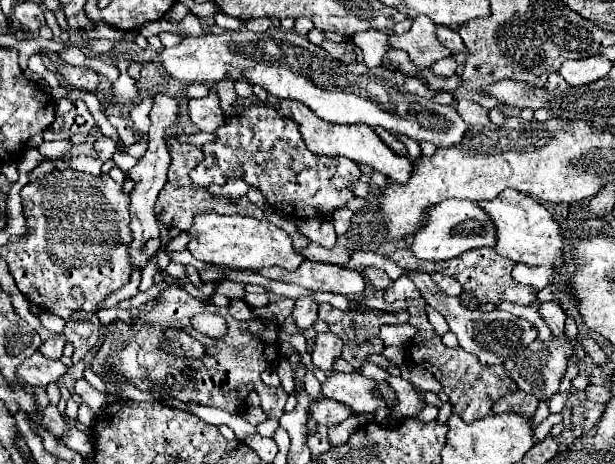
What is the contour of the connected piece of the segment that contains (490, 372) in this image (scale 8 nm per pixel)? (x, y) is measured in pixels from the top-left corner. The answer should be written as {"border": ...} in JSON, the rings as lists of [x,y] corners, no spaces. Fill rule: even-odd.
{"border":[[[422,297],[407,301],[410,315],[408,323],[420,330],[406,348],[410,360],[420,364],[422,368],[426,368],[430,374],[436,376],[436,380],[442,384],[442,390],[450,398],[454,412],[464,422],[474,422],[474,420],[488,416],[492,412],[492,402],[502,398],[502,394],[512,392],[512,386],[516,388],[516,384],[508,378],[504,366],[482,366],[476,356],[464,352],[460,346],[458,348],[446,348],[440,342],[440,336],[434,332],[432,324],[428,322],[424,306],[426,306],[426,302]]]}

